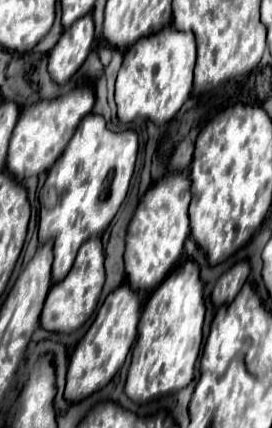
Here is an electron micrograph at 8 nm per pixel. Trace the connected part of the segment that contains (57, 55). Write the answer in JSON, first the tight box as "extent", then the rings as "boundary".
{"extent":[49,17,95,85],"boundary":[[[81,17],[73,29],[63,31],[59,43],[49,53],[49,73],[57,85],[65,85],[85,63],[93,49],[95,25],[93,17]]]}

